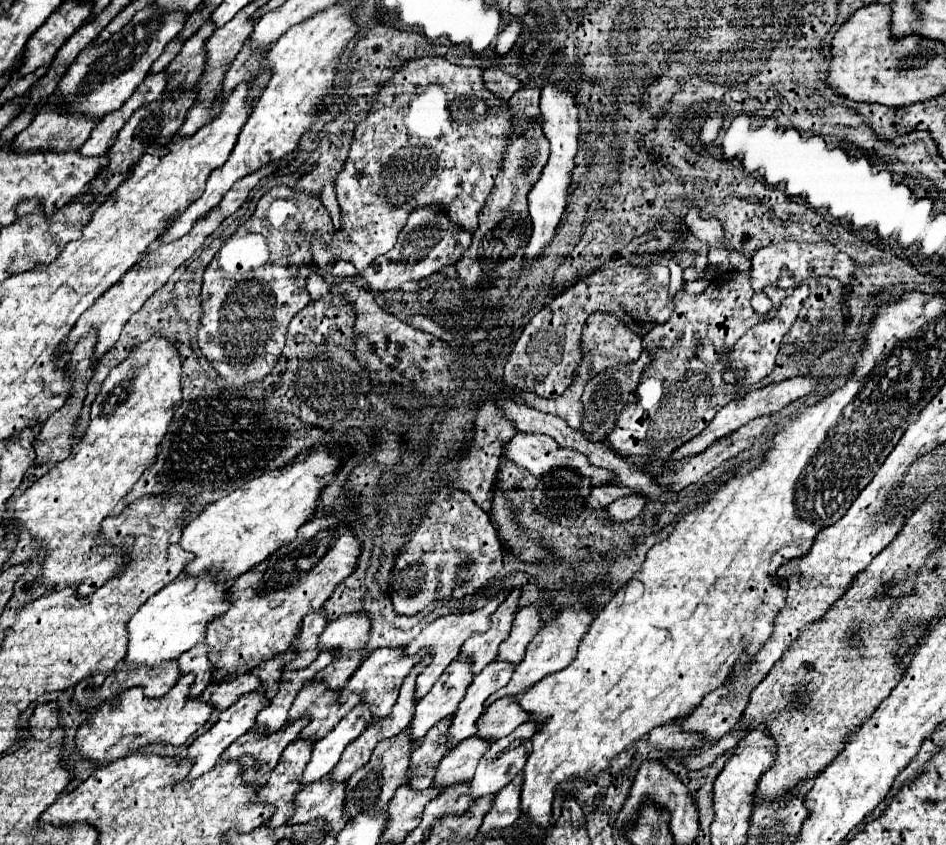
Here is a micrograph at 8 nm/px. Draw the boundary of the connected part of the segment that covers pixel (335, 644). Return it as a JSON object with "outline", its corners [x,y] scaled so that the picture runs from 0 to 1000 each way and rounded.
{"outline":[[[386,723],[382,725],[371,725],[371,728],[360,728],[358,733],[350,735],[346,740],[346,744],[341,747],[341,751],[337,751],[337,763],[341,770],[352,770],[354,780],[350,782],[350,787],[346,787],[341,794],[335,796],[333,806],[341,806],[346,811],[350,811],[350,815],[363,815],[363,811],[367,808],[367,801],[371,801],[371,796],[382,787],[386,768],[388,768],[388,759],[390,759],[390,747],[392,747],[392,735],[390,728]]]}

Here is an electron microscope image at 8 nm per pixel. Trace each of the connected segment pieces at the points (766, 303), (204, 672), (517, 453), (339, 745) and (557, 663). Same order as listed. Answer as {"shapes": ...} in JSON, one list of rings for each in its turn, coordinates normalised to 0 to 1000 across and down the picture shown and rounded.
{"shapes":[[[[798,347],[794,354],[796,366],[807,373],[810,373],[816,366],[816,356],[808,347]]],[[[210,761],[206,763],[206,768],[200,768],[198,773],[193,773],[193,778],[189,778],[191,796],[206,796],[208,801],[202,813],[202,825],[210,825],[210,820],[215,820],[215,815],[223,808],[225,787],[221,782],[221,773],[223,766],[219,761]]],[[[547,510],[547,515],[534,527],[532,538],[536,543],[540,543],[542,548],[559,555],[566,564],[574,564],[587,555],[604,555],[608,560],[612,560],[614,564],[621,564],[625,569],[625,576],[635,576],[635,574],[646,574],[650,569],[650,562],[637,553],[629,553],[623,548],[623,543],[616,536],[610,536],[606,531],[595,531],[587,524],[587,520],[578,517],[578,515],[561,515],[561,512],[551,512]]],[[[379,832],[341,875],[337,875],[333,879],[329,901],[322,908],[320,931],[339,922],[339,920],[344,920],[344,917],[348,917],[350,910],[356,905],[365,882],[375,877],[375,872],[379,872],[379,867],[384,867],[390,856],[392,856],[392,841],[388,839],[388,834]]],[[[608,714],[606,718],[593,723],[591,730],[589,730],[585,737],[576,740],[576,742],[568,749],[568,754],[559,761],[557,773],[555,773],[555,780],[547,787],[547,792],[544,792],[540,806],[538,806],[532,815],[527,815],[525,820],[521,820],[521,822],[515,827],[515,834],[519,834],[521,830],[525,830],[525,827],[530,827],[530,825],[536,825],[536,822],[551,822],[551,820],[555,820],[559,813],[563,813],[570,804],[574,804],[576,799],[597,792],[597,789],[610,778],[612,759],[614,759],[614,754],[621,749],[625,735],[627,735],[627,728],[625,728],[625,723],[623,723],[616,714]]]]}

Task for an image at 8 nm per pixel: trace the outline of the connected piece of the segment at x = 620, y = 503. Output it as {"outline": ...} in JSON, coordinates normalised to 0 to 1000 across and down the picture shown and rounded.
{"outline":[[[667,583],[667,586],[661,586],[652,593],[648,593],[644,600],[642,600],[642,609],[648,614],[648,617],[667,617],[669,612],[673,612],[686,595],[686,588],[680,586],[680,583]]]}

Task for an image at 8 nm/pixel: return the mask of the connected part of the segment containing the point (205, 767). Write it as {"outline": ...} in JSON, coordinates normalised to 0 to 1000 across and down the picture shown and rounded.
{"outline":[[[263,820],[259,825],[255,825],[248,834],[244,834],[242,839],[238,839],[234,846],[232,846],[232,853],[219,865],[215,867],[212,872],[208,872],[200,886],[198,886],[198,898],[204,901],[204,908],[202,908],[202,915],[200,915],[200,922],[206,922],[206,920],[212,920],[215,915],[219,915],[223,908],[227,908],[227,903],[232,901],[234,891],[246,879],[251,877],[255,870],[259,870],[263,863],[270,860],[270,849],[274,844],[274,839],[278,839],[278,834],[282,834],[282,825],[278,820]]]}

